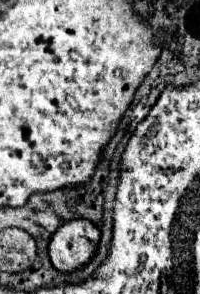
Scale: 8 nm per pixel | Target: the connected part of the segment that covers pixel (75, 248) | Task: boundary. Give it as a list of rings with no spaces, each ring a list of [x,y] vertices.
[[[72,220],[70,224],[62,224],[62,228],[58,228],[58,232],[52,236],[50,248],[48,248],[52,266],[64,274],[70,274],[70,272],[84,268],[92,260],[92,256],[96,254],[98,242],[100,242],[100,230],[92,222]]]

